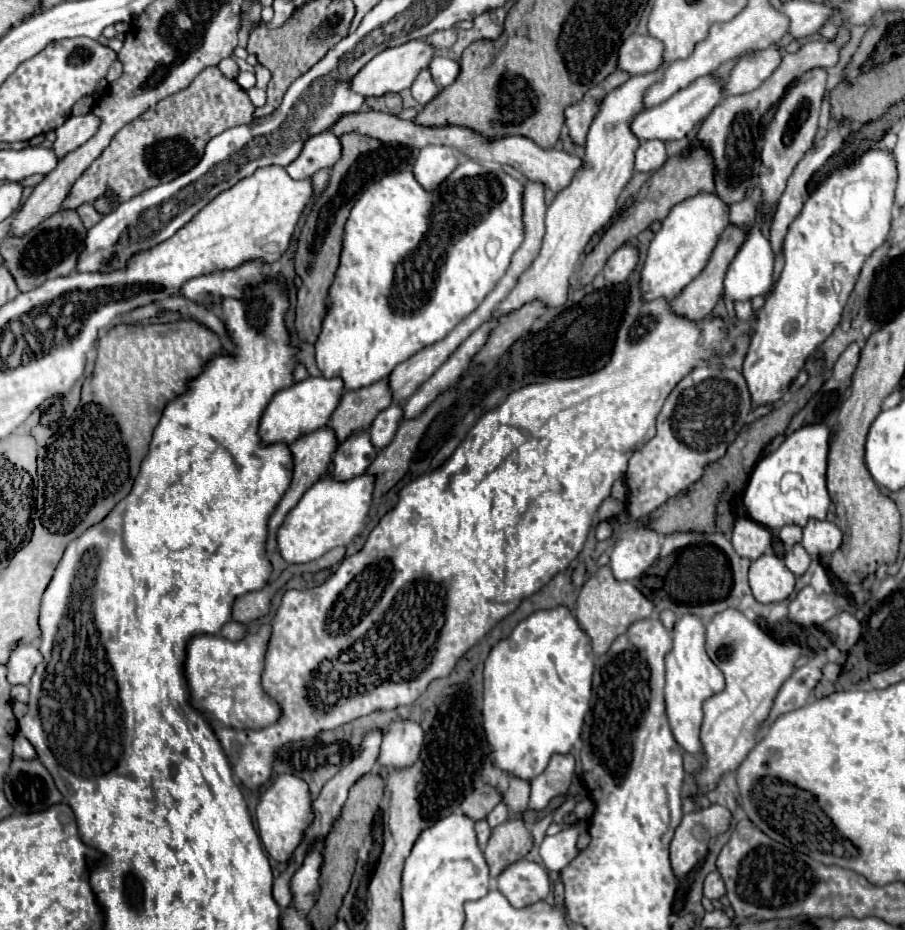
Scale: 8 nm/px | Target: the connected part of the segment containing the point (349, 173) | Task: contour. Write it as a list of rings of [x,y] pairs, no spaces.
[[[346,132],[340,136],[342,140],[342,160],[332,168],[330,182],[326,190],[320,194],[316,204],[312,206],[298,238],[296,250],[296,272],[302,278],[302,288],[298,290],[298,306],[296,306],[296,336],[306,342],[316,342],[322,316],[326,310],[326,292],[330,288],[330,280],[334,280],[334,272],[338,268],[338,256],[342,250],[342,232],[344,224],[350,216],[350,208],[356,204],[362,194],[362,186],[372,182],[372,178],[382,178],[384,174],[398,172],[406,166],[412,166],[418,158],[418,150],[412,146],[394,146],[384,144],[376,138],[362,136],[358,132]]]

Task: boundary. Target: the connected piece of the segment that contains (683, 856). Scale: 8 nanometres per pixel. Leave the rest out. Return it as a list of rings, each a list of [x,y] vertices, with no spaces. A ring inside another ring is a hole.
[[[712,804],[690,814],[684,814],[670,844],[670,864],[676,876],[684,876],[696,868],[706,856],[712,838],[730,828],[732,814],[728,808]]]

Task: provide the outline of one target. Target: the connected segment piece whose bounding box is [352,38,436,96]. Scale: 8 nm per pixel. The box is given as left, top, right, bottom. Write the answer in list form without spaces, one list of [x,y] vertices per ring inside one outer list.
[[[424,38],[410,40],[402,46],[388,48],[384,52],[380,52],[376,58],[372,58],[362,68],[362,72],[358,72],[358,76],[354,76],[352,88],[354,88],[354,92],[360,92],[362,96],[382,96],[386,92],[402,92],[404,88],[412,86],[412,82],[416,80],[416,76],[422,70],[430,68],[434,52],[436,52],[436,48],[432,44],[428,44]]]

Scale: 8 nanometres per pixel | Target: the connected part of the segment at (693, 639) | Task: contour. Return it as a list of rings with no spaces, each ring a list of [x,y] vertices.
[[[684,614],[672,630],[672,650],[666,654],[666,712],[676,742],[690,754],[700,754],[700,724],[702,704],[710,696],[722,692],[724,676],[704,650],[704,622],[700,616]]]

